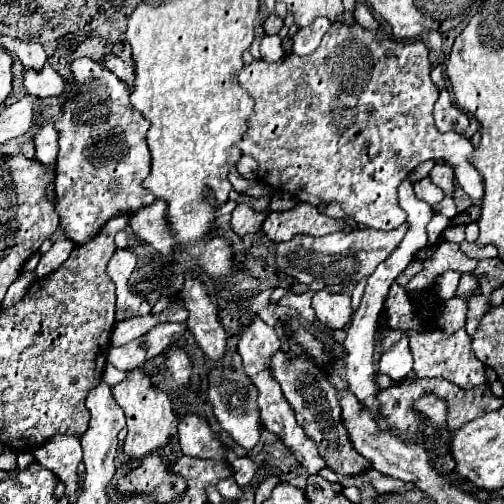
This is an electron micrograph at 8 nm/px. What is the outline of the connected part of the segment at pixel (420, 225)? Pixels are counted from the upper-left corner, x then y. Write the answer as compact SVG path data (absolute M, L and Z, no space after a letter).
M404 179L404 183L400 183L398 187L398 201L400 201L400 207L406 211L408 215L408 223L410 223L410 229L404 237L404 241L400 243L400 247L396 247L396 251L376 267L376 271L368 277L366 281L366 289L364 289L364 295L362 295L362 301L358 305L358 311L354 313L354 319L352 319L352 325L350 329L346 331L346 339L344 339L344 351L346 351L346 379L348 379L348 385L350 385L350 391L356 395L356 399L360 401L360 405L364 405L366 409L370 409L374 413L374 417L378 417L380 413L380 401L378 401L378 393L380 393L380 387L376 383L376 363L374 363L374 353L376 353L376 327L378 327L378 317L380 317L380 311L384 307L384 299L388 295L388 289L390 285L394 283L394 279L398 277L398 273L402 273L406 269L406 265L412 261L412 257L426 247L426 225L430 223L430 219L434 217L434 211L432 207L422 201L422 199L416 199L414 195L414 187L412 187L412 181L410 179Z

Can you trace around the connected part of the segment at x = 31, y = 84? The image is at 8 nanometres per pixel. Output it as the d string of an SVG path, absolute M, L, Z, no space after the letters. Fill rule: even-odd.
M46 63L40 71L24 69L24 87L34 97L58 97L66 91L66 83L62 77Z

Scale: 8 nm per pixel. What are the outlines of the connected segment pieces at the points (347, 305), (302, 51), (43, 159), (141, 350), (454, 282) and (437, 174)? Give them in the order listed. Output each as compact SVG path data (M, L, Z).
M326 289L318 291L312 299L316 317L330 329L344 329L352 319L350 293L328 293Z
M316 17L314 23L310 23L308 27L300 27L298 33L292 37L294 39L294 47L292 51L300 57L312 55L316 51L316 47L320 45L324 33L330 29L330 21L326 17Z
M46 121L44 127L36 131L34 143L36 143L36 159L44 165L54 165L58 155L58 131L54 129L52 123Z
M140 337L140 339L134 339L134 341L126 343L126 345L112 347L110 355L108 355L108 361L116 369L122 369L122 371L130 371L130 369L142 367L147 361L146 339Z
M446 271L442 273L442 277L436 279L436 285L438 285L438 295L446 301L446 299L452 299L456 295L456 287L458 287L458 281L460 281L460 273L458 271Z
M436 163L434 169L430 171L430 179L432 183L436 183L446 195L452 195L454 191L454 171L450 165L446 163Z

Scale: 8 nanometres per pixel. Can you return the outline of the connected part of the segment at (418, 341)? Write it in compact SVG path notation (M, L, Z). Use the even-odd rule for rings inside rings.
M422 309L420 315L428 323L426 323L424 331L410 331L410 351L414 355L414 375L420 377L420 379L422 377L442 377L442 379L448 379L448 381L456 383L462 389L472 389L472 387L488 383L484 365L476 359L476 355L470 349L472 339L466 333L466 329L460 329L454 335L448 337L444 331L434 327L436 323L430 321L426 309Z

